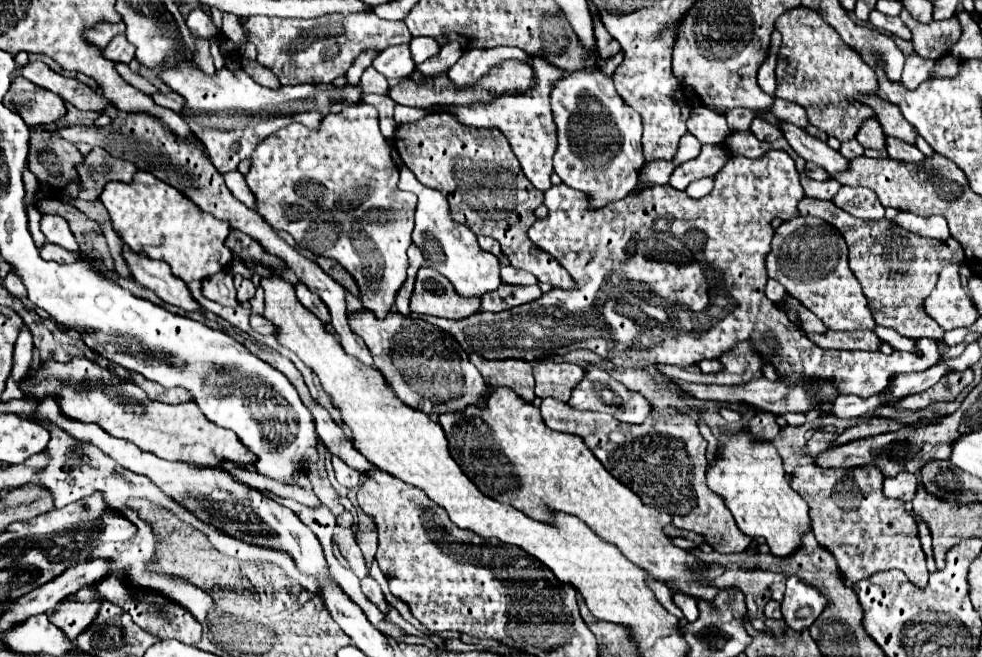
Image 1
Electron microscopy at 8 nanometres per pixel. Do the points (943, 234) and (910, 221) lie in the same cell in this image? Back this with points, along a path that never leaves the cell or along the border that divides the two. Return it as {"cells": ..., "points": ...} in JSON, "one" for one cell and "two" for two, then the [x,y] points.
{"cells":"one","points":[[927,229]]}

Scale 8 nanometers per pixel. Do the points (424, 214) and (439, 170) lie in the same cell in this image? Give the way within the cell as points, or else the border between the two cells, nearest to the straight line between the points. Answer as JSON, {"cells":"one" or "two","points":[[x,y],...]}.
{"cells":"two","points":[[401,165],[407,166],[421,183],[445,195],[449,202],[452,218],[457,220],[457,223],[462,223],[465,227],[468,227],[478,236]]}

